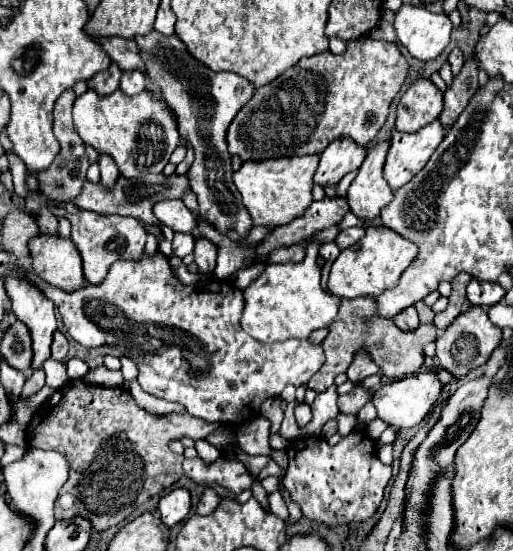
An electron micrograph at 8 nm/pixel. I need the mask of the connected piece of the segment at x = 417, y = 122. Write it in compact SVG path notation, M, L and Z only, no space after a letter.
M416 80L400 98L396 130L416 132L434 122L442 112L442 92L430 80Z

